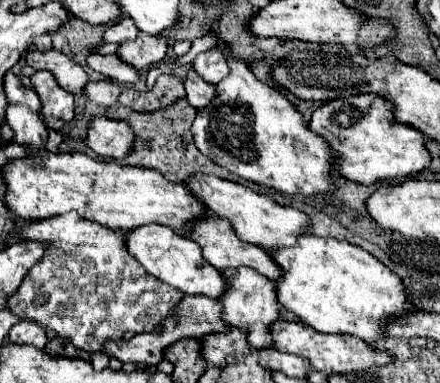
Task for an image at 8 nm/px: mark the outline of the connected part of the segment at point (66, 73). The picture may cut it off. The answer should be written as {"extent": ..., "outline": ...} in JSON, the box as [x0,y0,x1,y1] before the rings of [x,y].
{"extent":[26,49,90,95],"outline":[[[54,49],[48,51],[48,53],[40,53],[40,51],[28,53],[26,63],[30,67],[34,67],[36,71],[38,69],[50,71],[52,77],[56,79],[56,83],[72,95],[82,93],[86,83],[90,81],[88,75],[84,73],[84,69],[78,63],[74,63],[70,57],[66,57],[64,53],[54,51]]]}

